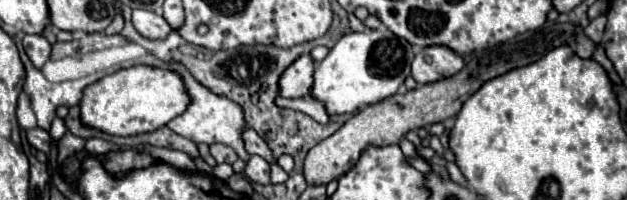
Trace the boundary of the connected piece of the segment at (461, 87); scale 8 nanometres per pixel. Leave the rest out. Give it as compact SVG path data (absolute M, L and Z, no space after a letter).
M549 22L527 40L507 42L495 50L485 50L481 54L473 54L469 58L469 62L465 64L465 68L461 72L457 72L455 76L449 76L445 80L437 80L437 82L431 82L425 86L417 86L417 88L409 90L407 94L393 94L373 106L359 110L335 134L321 140L317 146L313 146L307 152L305 164L303 164L303 174L305 174L307 184L327 184L331 180L337 180L359 160L359 154L369 144L381 144L381 146L397 144L411 130L427 128L435 122L443 122L451 116L457 116L463 102L473 92L477 92L483 86L483 82L487 82L499 74L505 74L517 66L525 66L525 64L531 64L533 60L539 60L545 54L545 46L547 46L547 50L551 50L559 44L569 44L569 40L573 40L575 34L577 34L577 30L573 24L555 24L555 22L551 24Z

